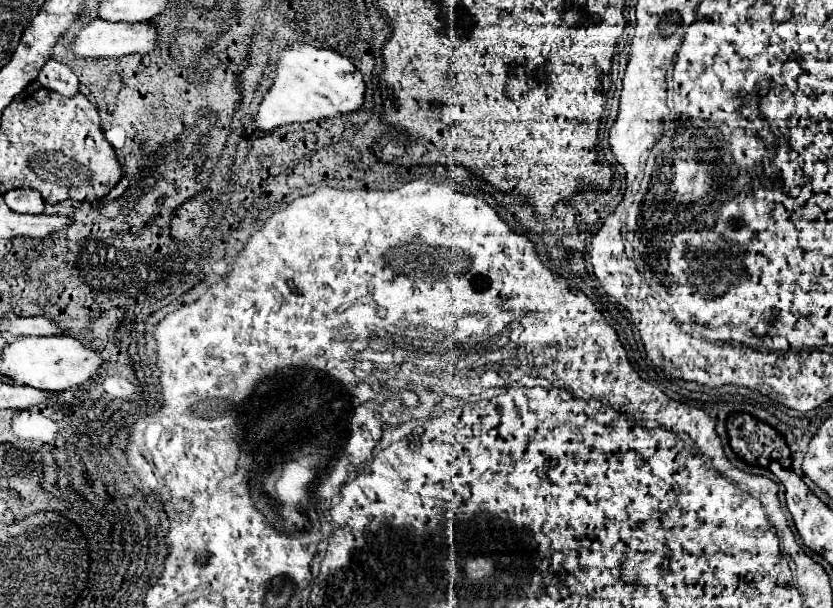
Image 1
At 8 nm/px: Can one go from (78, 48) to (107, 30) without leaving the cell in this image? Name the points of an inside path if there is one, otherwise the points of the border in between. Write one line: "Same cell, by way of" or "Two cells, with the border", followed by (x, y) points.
Same cell, by way of (94, 43)

